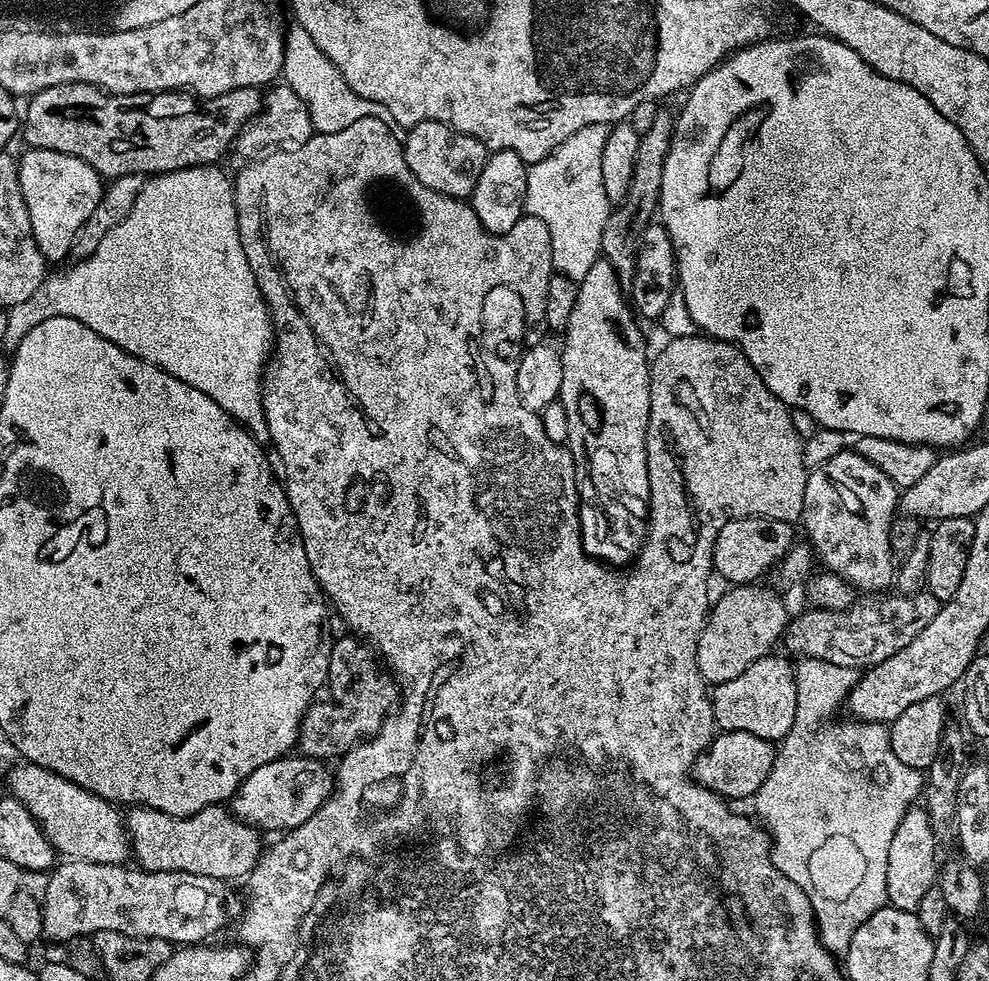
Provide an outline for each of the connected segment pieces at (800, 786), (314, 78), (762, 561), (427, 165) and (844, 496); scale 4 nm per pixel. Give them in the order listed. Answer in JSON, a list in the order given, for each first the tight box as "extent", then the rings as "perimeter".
[{"extent":[754,659,926,954],"perimeter":[[[801,659],[795,665],[795,669],[798,706],[794,714],[794,726],[790,726],[790,730],[784,735],[784,739],[779,741],[774,766],[770,770],[770,774],[766,774],[766,782],[762,782],[762,786],[756,792],[754,803],[756,803],[757,814],[755,813],[755,815],[758,817],[759,823],[766,829],[768,839],[772,842],[773,866],[782,874],[786,874],[786,878],[790,878],[790,882],[794,882],[794,886],[801,888],[806,894],[806,898],[810,898],[812,912],[816,916],[816,931],[820,934],[820,943],[833,954],[843,954],[848,950],[848,943],[854,934],[854,930],[858,930],[858,926],[862,926],[862,922],[866,922],[866,918],[870,918],[870,914],[874,914],[879,908],[888,904],[886,857],[890,854],[890,841],[894,839],[894,830],[898,830],[898,822],[902,822],[902,814],[907,808],[917,803],[926,780],[921,769],[911,768],[905,766],[903,762],[898,762],[894,750],[890,750],[890,734],[885,725],[869,724],[855,718],[840,720],[837,724],[832,721],[832,715],[835,714],[836,707],[839,704],[841,707],[847,701],[848,695],[852,693],[852,687],[855,686],[858,679],[857,669],[836,666],[825,660],[805,659]]]},{"extent":[282,26,392,133],"perimeter":[[[299,26],[289,27],[284,33],[282,80],[290,86],[290,90],[294,90],[294,94],[298,94],[298,98],[302,98],[302,102],[306,102],[310,110],[310,122],[317,133],[346,130],[346,126],[351,126],[358,122],[358,118],[367,116],[378,118],[378,122],[392,124],[390,110],[373,100],[354,94],[354,90],[346,86],[346,78],[342,78],[334,62],[330,62],[330,58],[326,58],[326,54],[322,54],[322,50],[314,46],[314,38],[310,38],[310,34],[306,34],[306,30]]]},{"extent":[712,516,792,586],"perimeter":[[[751,516],[726,522],[722,530],[718,530],[718,538],[712,547],[712,566],[717,577],[721,576],[732,586],[755,584],[772,567],[779,565],[788,551],[792,549],[792,524],[774,518]]]},{"extent":[402,120,490,198],"perimeter":[[[423,120],[407,129],[402,140],[406,166],[422,182],[422,186],[430,186],[430,190],[438,190],[438,194],[457,198],[471,197],[482,172],[484,163],[490,155],[489,149],[478,138],[462,134],[443,122]]]},{"extent":[802,450,898,594],"perimeter":[[[855,450],[834,454],[830,462],[808,473],[802,517],[807,543],[831,575],[841,576],[861,593],[880,594],[893,587],[898,568],[890,546],[890,530],[897,512],[896,484]]]}]

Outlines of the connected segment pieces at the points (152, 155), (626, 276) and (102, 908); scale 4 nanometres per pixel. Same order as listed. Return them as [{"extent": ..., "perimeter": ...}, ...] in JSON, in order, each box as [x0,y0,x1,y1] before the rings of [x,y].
[{"extent":[22,84,260,178],"perimeter":[[[59,84],[27,97],[28,109],[22,112],[22,136],[28,148],[45,148],[82,158],[102,178],[139,176],[151,178],[161,172],[193,168],[199,164],[216,164],[227,148],[233,147],[244,125],[260,111],[260,88],[239,88],[221,96],[213,96],[205,108],[193,112],[180,112],[177,116],[156,116],[152,108],[132,108],[133,97],[105,92],[95,84]]]},{"extent":[600,111,674,286],"perimeter":[[[657,111],[654,118],[654,126],[650,126],[650,130],[640,133],[640,141],[638,142],[638,154],[634,158],[634,175],[630,178],[630,190],[626,192],[626,198],[618,205],[611,209],[612,213],[607,213],[606,219],[600,226],[600,250],[603,259],[610,262],[610,266],[614,266],[614,270],[618,274],[620,283],[628,286],[632,283],[632,275],[634,274],[634,266],[636,265],[636,255],[638,254],[638,242],[642,240],[642,234],[646,230],[648,224],[653,223],[654,217],[658,212],[660,203],[660,187],[662,186],[662,166],[666,166],[666,154],[670,150],[670,142],[672,141],[672,130],[674,127],[673,113]]]},{"extent":[42,859,232,946],"perimeter":[[[65,859],[51,869],[46,894],[42,901],[45,937],[56,942],[72,940],[75,936],[91,937],[102,930],[114,930],[127,936],[162,938],[173,946],[191,946],[211,941],[212,935],[223,926],[232,912],[229,885],[218,878],[185,872],[145,872],[139,866],[124,864],[95,864]]]}]

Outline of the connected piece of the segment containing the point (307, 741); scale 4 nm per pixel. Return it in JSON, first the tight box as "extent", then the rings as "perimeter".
{"extent":[298,635,398,761],"perimeter":[[[347,635],[332,644],[332,652],[328,655],[330,666],[326,692],[336,696],[336,700],[317,699],[308,705],[300,719],[298,752],[301,756],[335,761],[361,740],[375,736],[397,703],[398,685],[382,667],[377,653],[355,635]]]}

